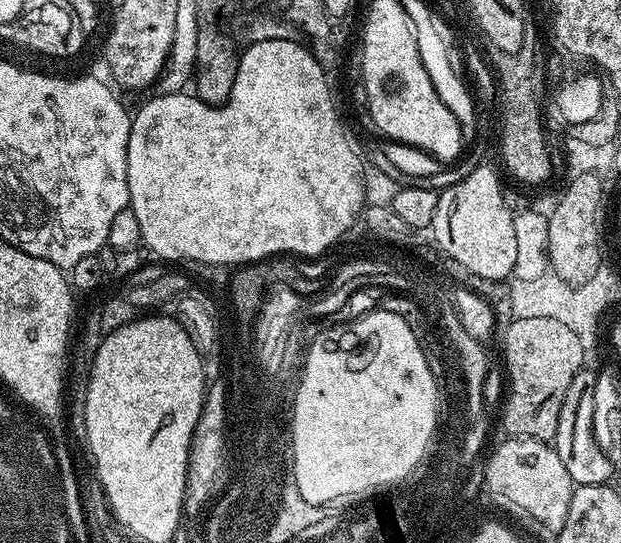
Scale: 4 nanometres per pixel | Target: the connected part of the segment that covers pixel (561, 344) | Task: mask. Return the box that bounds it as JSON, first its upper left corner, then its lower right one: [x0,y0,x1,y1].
[501,318,586,443]

